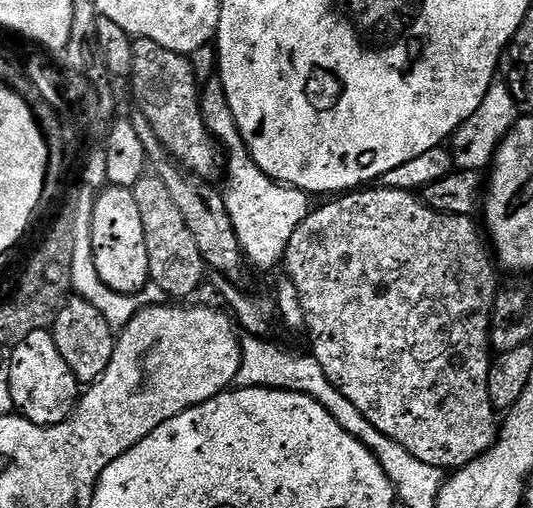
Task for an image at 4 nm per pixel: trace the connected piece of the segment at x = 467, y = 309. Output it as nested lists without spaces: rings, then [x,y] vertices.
[[[359,188],[327,202],[330,203],[319,210],[318,207],[311,209],[304,224],[300,224],[296,232],[292,232],[292,240],[288,240],[284,259],[285,273],[292,284],[296,284],[296,292],[300,292],[300,304],[304,304],[306,330],[310,334],[310,346],[314,349],[311,350],[312,357],[320,364],[320,368],[324,368],[324,376],[328,376],[330,383],[341,394],[348,396],[348,400],[352,400],[352,404],[360,408],[364,420],[380,428],[380,432],[388,436],[388,440],[396,440],[396,444],[400,444],[400,448],[408,448],[408,452],[412,452],[416,460],[437,466],[443,472],[462,469],[494,445],[500,429],[499,419],[494,419],[494,405],[488,396],[492,361],[490,314],[494,311],[494,302],[500,293],[499,271],[479,223],[477,226],[475,219],[470,216],[436,212],[417,193],[408,190]]]

